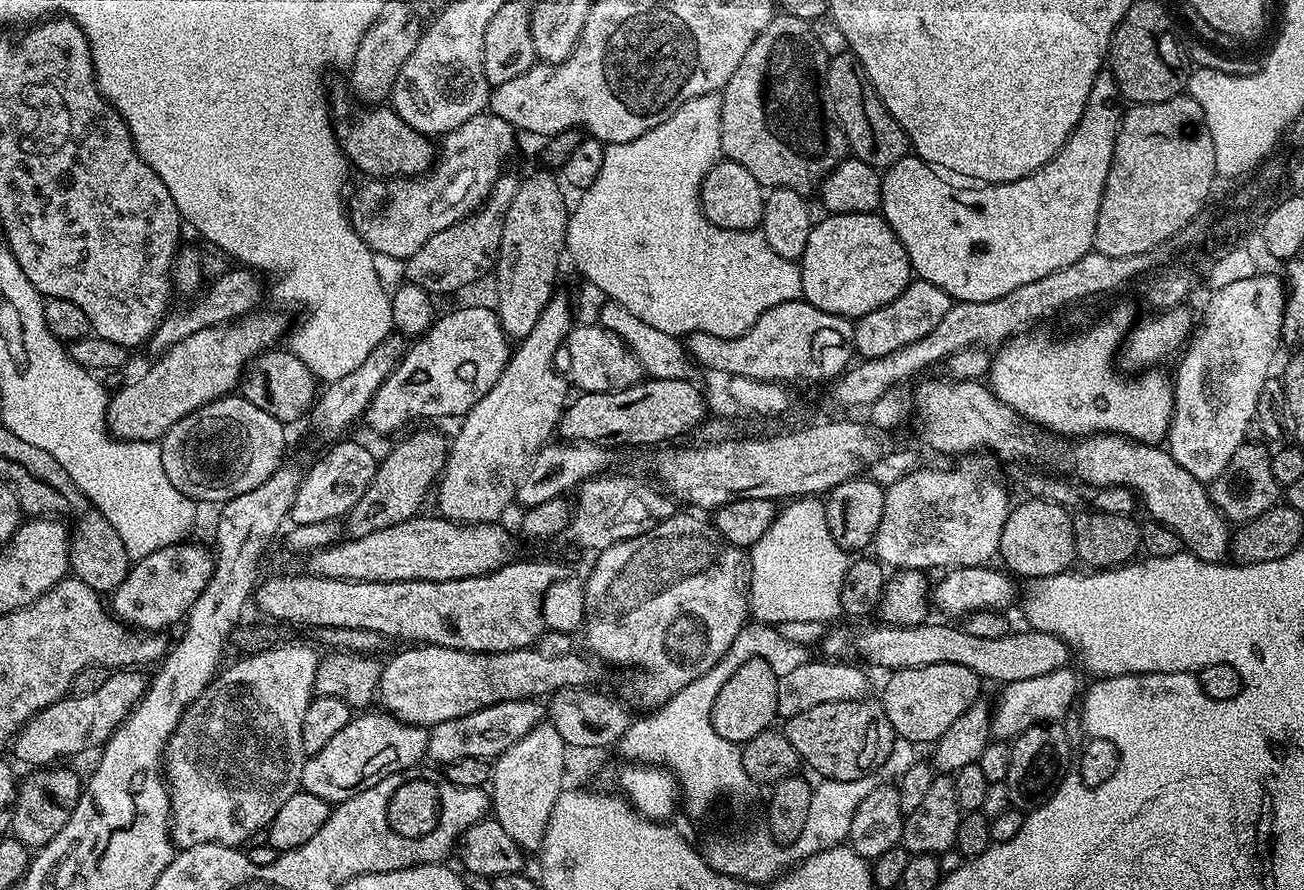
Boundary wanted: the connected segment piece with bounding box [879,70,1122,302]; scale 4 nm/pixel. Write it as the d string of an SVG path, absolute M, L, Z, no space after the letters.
M1102 70L1094 78L1094 86L1090 86L1090 98L1086 98L1082 118L1078 118L1058 154L1026 178L1018 178L1014 182L955 188L943 180L945 177L934 170L933 165L915 154L903 156L898 163L886 169L880 181L882 198L879 211L902 242L913 273L919 279L938 286L953 301L990 302L994 298L1002 298L1002 294L1010 294L1010 290L1018 290L1018 286L1026 286L1026 282L1054 274L1054 270L1062 270L1062 266L1071 266L1082 258L1082 254L1093 251L1098 210L1120 129L1120 104L1122 97L1118 82L1111 71Z

